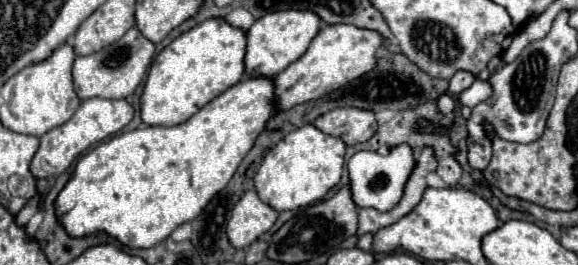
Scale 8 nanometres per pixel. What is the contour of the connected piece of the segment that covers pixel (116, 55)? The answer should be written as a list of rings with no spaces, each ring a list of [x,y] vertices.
[[[132,27],[124,37],[120,37],[116,43],[110,47],[86,55],[86,57],[76,57],[74,67],[72,67],[72,77],[74,77],[74,91],[76,95],[84,99],[92,97],[104,97],[104,99],[126,99],[128,95],[134,93],[134,89],[142,83],[148,65],[154,57],[154,43],[146,41],[136,27]]]

